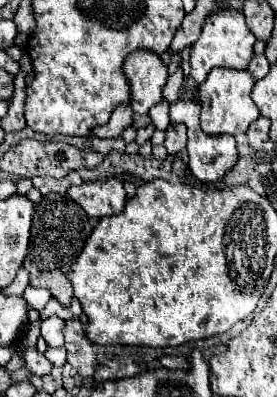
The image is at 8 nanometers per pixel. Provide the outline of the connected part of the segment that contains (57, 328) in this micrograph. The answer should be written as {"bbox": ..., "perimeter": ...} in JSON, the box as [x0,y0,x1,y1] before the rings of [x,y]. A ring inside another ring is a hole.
{"bbox":[40,316,66,348],"perimeter":[[[50,316],[42,322],[40,326],[40,336],[46,340],[46,344],[50,348],[60,348],[62,346],[62,326],[66,322],[62,318],[56,318],[56,316]]]}

